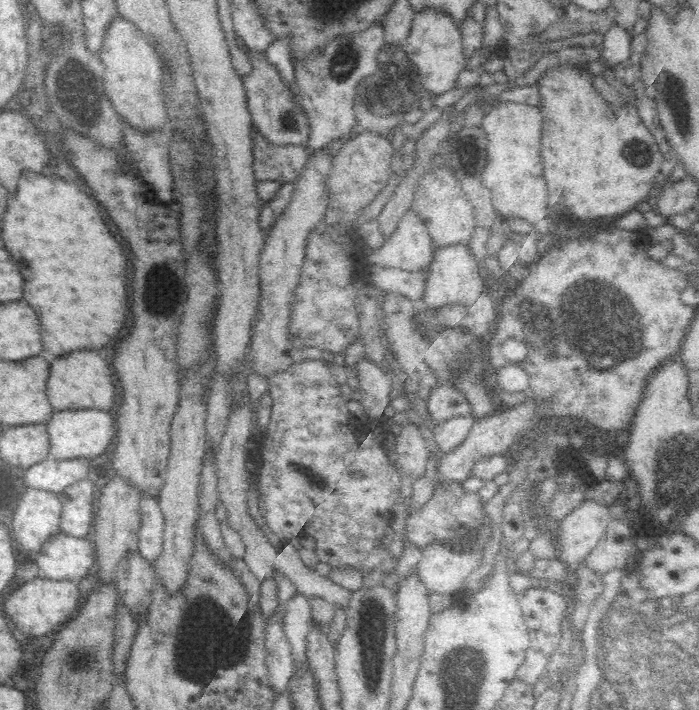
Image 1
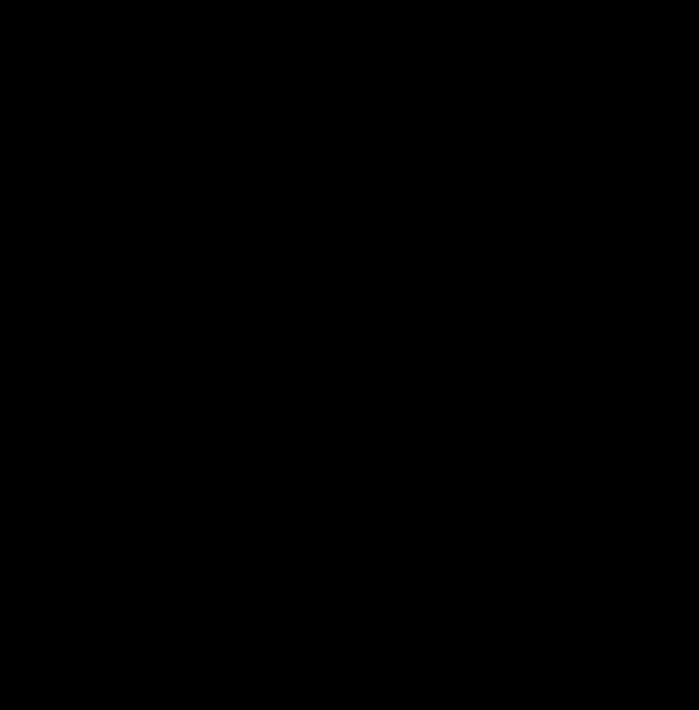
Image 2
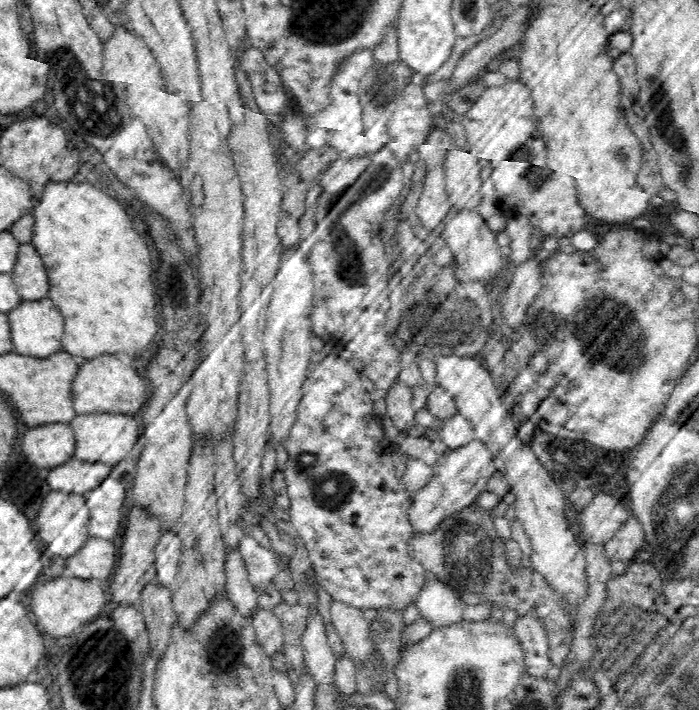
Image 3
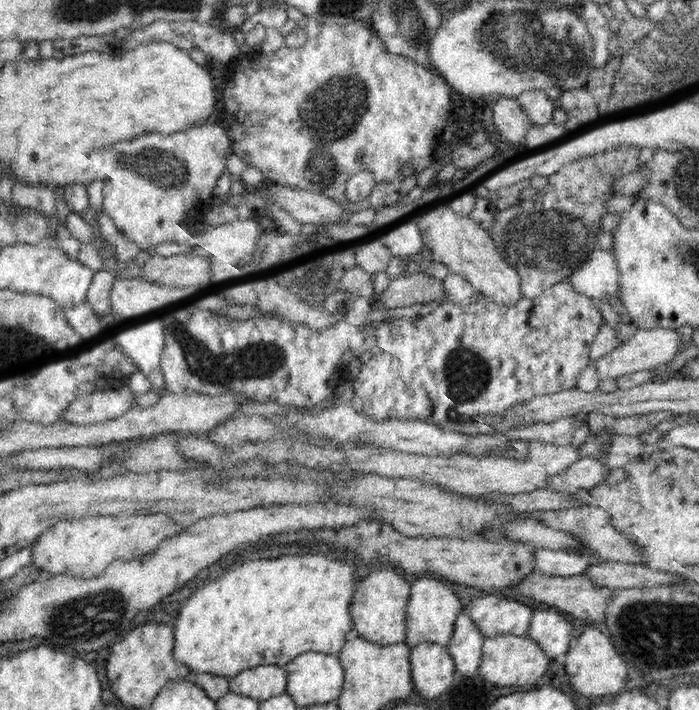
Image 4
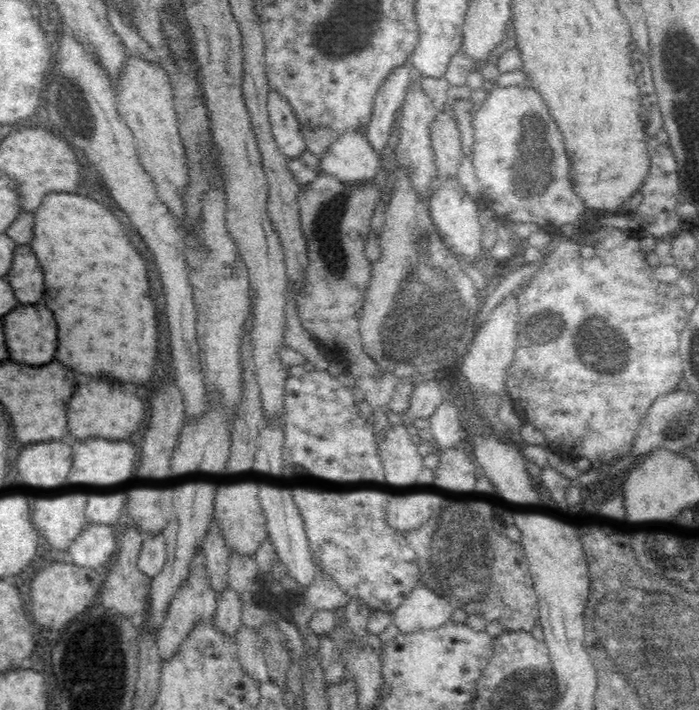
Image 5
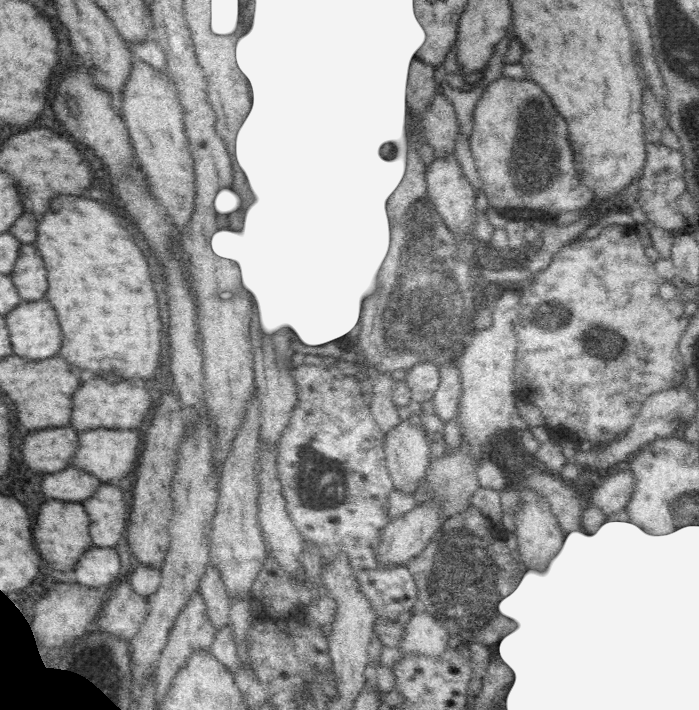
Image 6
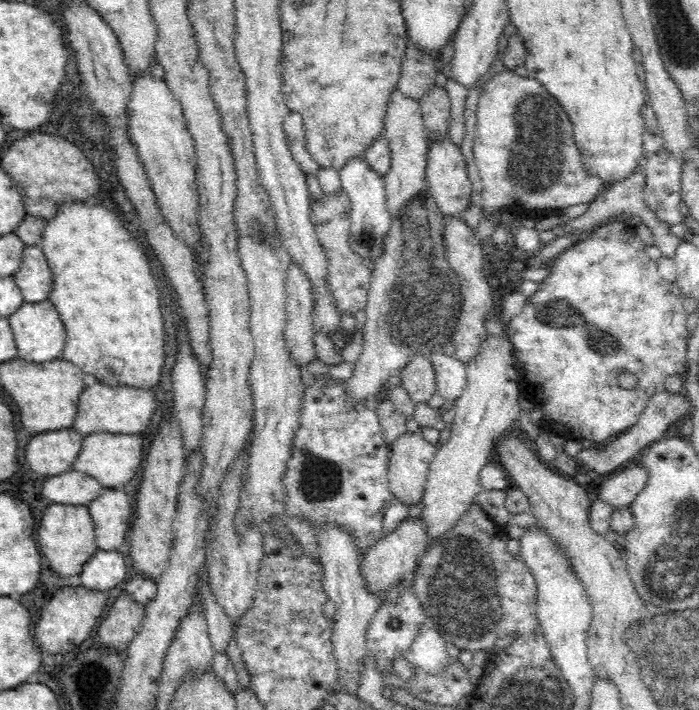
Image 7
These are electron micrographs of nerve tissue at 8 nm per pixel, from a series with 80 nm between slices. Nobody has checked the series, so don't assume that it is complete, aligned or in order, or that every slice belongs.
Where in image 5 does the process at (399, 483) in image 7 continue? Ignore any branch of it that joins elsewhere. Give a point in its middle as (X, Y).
(402, 465)

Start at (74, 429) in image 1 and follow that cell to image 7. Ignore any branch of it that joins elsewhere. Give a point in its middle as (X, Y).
(113, 460)

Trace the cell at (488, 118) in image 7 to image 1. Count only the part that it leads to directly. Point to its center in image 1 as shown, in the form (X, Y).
(514, 172)

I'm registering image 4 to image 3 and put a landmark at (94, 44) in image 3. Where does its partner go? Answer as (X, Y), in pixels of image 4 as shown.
(37, 582)

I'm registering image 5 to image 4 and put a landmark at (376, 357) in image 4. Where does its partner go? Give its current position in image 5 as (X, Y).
(346, 387)

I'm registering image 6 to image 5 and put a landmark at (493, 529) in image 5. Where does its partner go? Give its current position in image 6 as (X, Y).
(492, 547)

